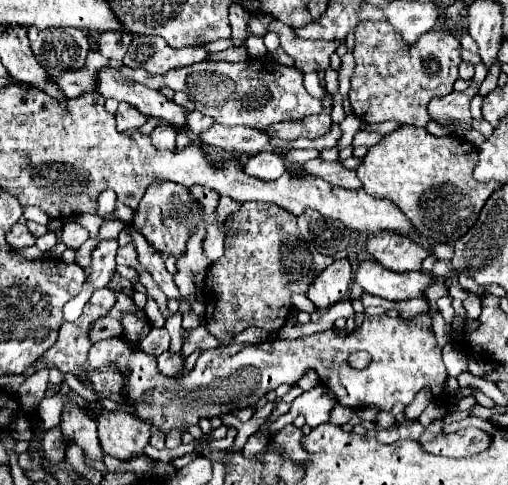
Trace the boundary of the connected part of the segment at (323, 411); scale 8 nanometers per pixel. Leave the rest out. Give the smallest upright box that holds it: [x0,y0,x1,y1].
[268,384,336,434]

